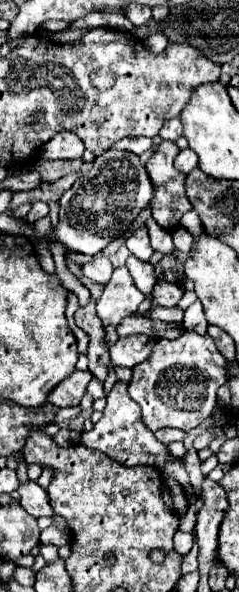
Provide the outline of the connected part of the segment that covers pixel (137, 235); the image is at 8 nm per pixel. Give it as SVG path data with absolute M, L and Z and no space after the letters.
M140 225L138 229L132 231L132 235L126 239L126 247L132 251L132 255L136 255L140 261L148 261L150 255L154 253L150 247L150 239L148 239L148 229L146 225Z

